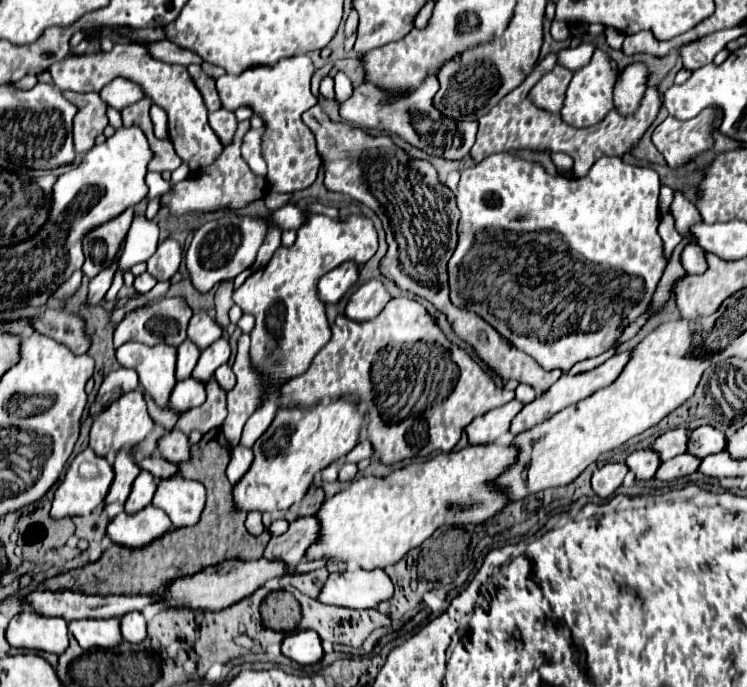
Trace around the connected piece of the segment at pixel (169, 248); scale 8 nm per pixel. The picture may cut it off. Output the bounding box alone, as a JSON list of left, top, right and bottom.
[148,239,182,281]

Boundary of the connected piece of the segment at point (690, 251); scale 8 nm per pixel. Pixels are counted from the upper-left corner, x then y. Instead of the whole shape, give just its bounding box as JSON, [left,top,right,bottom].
[682,245,708,273]

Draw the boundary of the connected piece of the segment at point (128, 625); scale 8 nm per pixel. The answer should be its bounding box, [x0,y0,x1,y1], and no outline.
[120,611,146,643]

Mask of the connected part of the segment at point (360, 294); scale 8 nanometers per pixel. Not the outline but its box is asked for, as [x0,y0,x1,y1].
[346,279,390,321]

